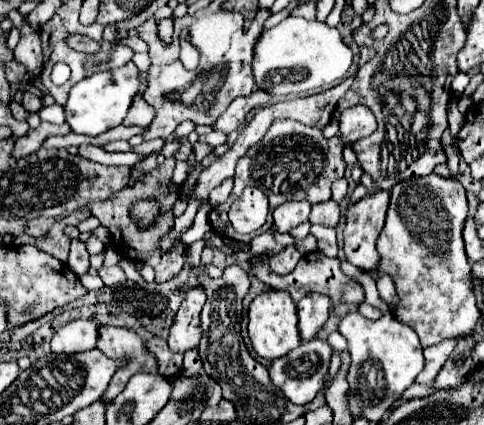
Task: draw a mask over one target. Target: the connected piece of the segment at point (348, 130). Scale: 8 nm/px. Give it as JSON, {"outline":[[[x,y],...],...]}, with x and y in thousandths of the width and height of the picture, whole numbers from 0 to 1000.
{"outline":[[[727,249],[702,264],[702,315],[715,334],[736,334],[777,306],[777,278],[760,249]]]}

